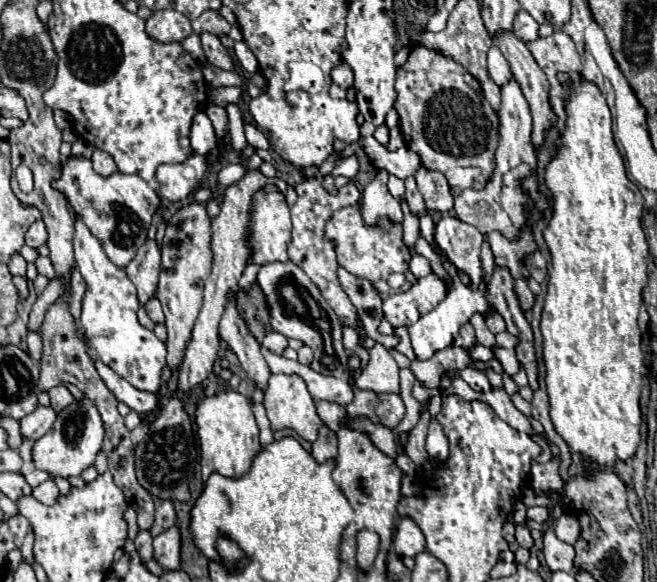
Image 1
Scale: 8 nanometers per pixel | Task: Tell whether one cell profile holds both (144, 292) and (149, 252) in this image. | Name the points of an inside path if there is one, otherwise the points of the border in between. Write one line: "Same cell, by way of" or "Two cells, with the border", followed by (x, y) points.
Same cell, by way of (148, 272)

